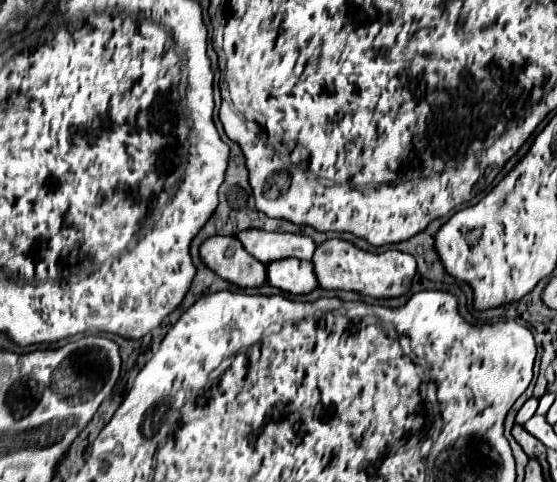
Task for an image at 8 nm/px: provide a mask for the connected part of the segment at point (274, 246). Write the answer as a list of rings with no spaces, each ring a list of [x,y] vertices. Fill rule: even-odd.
[[[248,228],[240,230],[236,238],[242,242],[248,254],[252,254],[256,260],[268,264],[276,258],[300,258],[310,260],[316,244],[312,238],[302,234],[286,234],[286,232],[266,232],[260,228]]]

